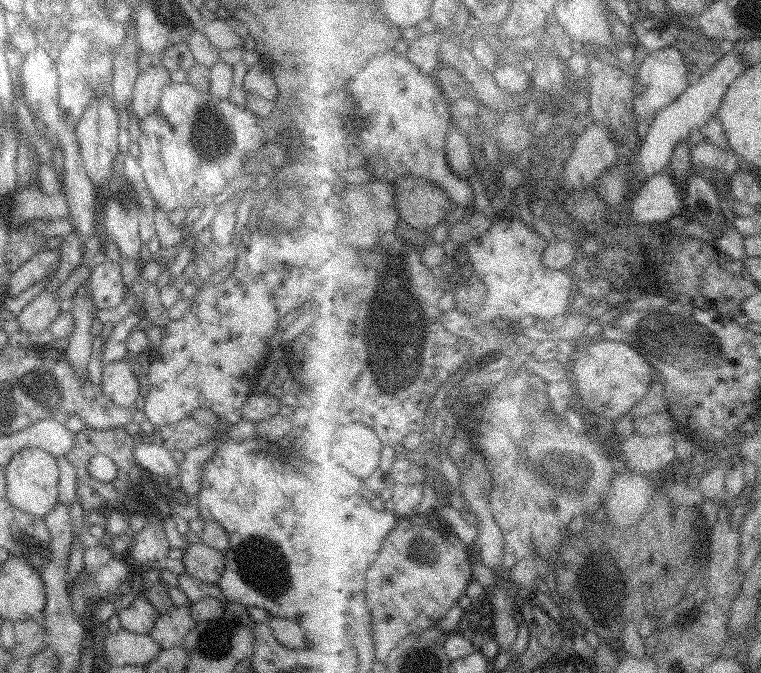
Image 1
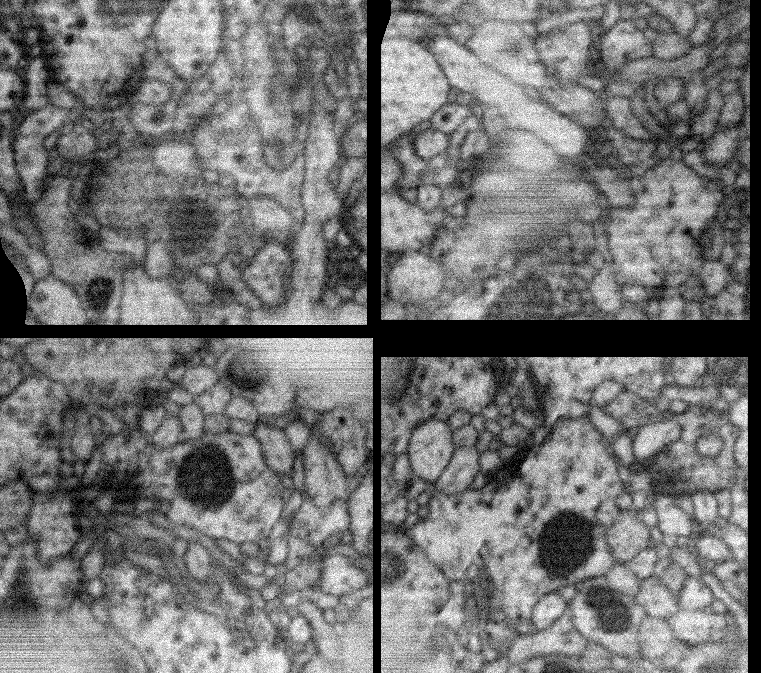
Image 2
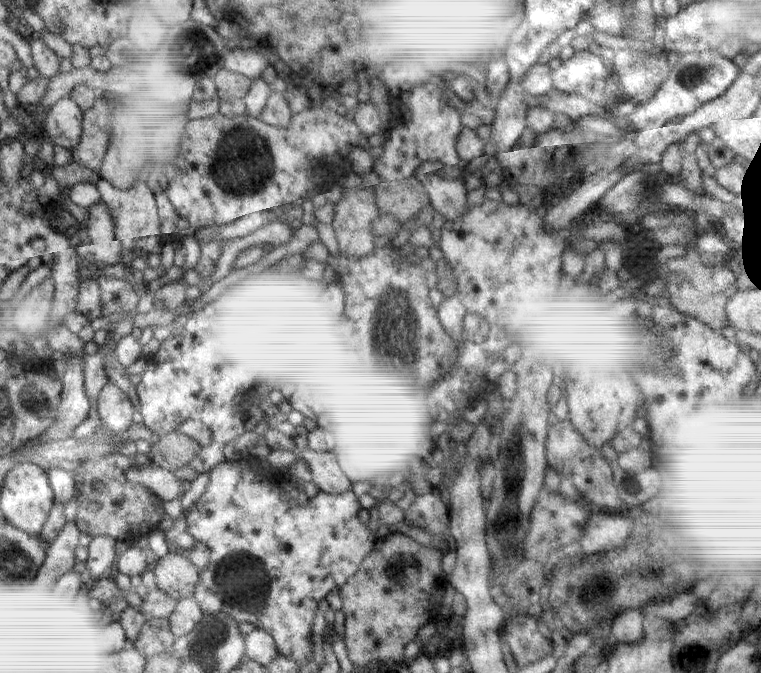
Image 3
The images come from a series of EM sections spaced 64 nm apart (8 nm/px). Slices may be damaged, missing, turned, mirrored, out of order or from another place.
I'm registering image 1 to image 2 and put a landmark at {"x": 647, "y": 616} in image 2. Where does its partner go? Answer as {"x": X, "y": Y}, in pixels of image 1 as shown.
{"x": 185, "y": 639}

